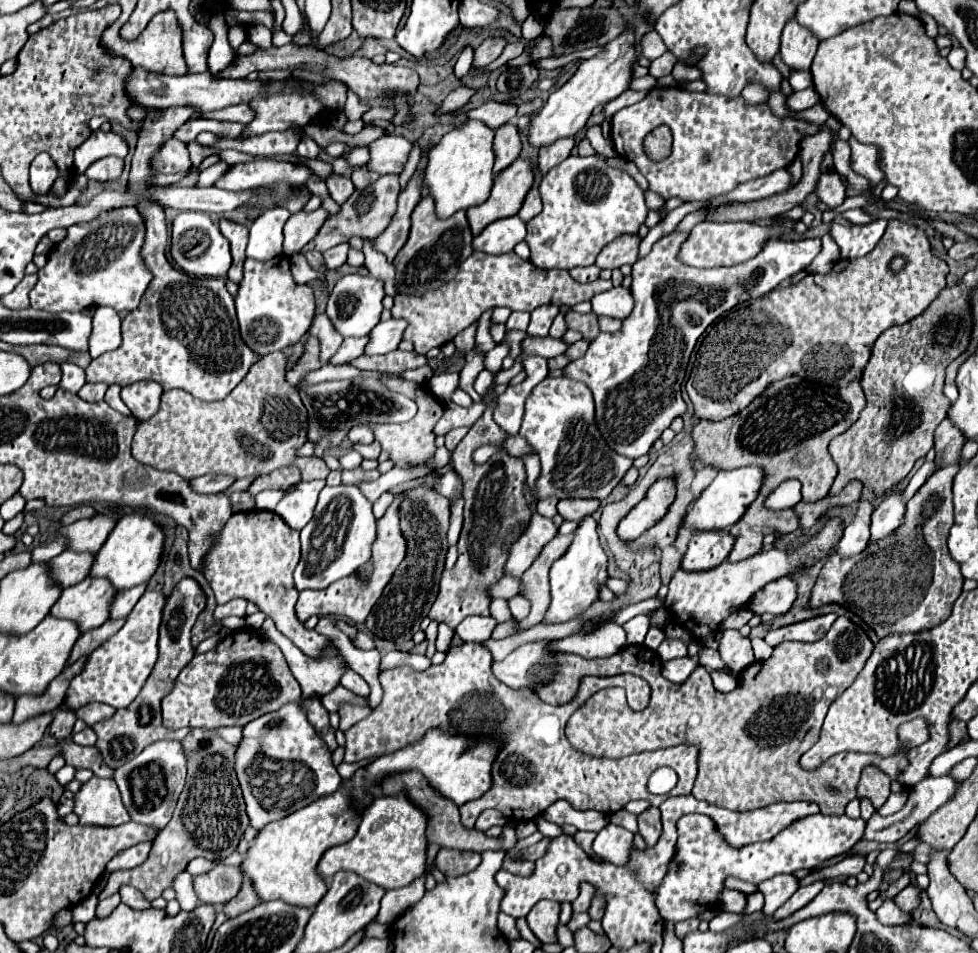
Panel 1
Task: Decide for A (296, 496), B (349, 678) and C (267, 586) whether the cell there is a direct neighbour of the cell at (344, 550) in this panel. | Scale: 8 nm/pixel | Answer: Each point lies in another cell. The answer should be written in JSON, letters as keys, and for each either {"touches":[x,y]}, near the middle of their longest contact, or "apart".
{"A":{"touches":[314,509]},"B":"apart","C":{"touches":[298,562]}}

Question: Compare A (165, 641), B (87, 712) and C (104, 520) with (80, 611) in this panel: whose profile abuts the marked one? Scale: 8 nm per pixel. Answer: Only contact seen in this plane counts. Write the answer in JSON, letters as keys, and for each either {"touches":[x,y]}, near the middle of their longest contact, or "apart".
{"A":"apart","B":"apart","C":"apart"}

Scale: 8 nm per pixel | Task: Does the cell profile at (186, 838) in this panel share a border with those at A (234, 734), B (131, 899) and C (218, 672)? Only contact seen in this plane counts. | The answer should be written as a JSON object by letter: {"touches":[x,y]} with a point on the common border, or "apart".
{"A":{"touches":[224,739]},"B":{"touches":[137,889]},"C":{"touches":[203,728]}}

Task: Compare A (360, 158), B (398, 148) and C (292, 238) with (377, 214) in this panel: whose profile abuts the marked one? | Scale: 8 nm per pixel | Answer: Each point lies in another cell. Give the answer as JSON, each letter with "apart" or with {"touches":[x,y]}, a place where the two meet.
{"A":"apart","B":{"touches":[389,174]},"C":{"touches":[315,235]}}

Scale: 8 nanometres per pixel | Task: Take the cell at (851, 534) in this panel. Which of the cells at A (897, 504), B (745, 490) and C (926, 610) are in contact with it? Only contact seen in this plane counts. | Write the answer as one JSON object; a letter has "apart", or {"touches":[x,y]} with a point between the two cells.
{"A":{"touches":[871,520]},"B":"apart","C":{"touches":[852,554]}}

